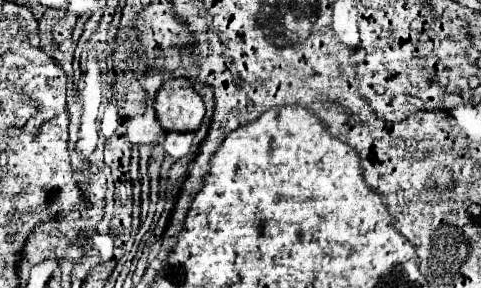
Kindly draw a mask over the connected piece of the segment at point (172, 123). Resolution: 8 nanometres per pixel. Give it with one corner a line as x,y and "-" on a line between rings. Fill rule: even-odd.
166,79
154,99
156,119
164,131
196,131
204,117
204,103
186,79

